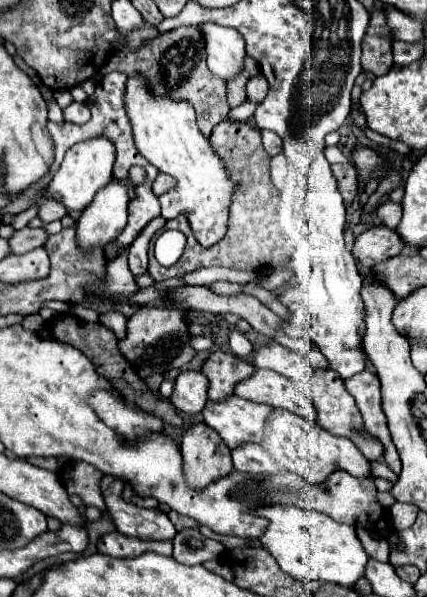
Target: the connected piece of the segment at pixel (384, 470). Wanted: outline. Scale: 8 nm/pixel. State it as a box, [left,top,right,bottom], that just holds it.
[371,463,399,483]

